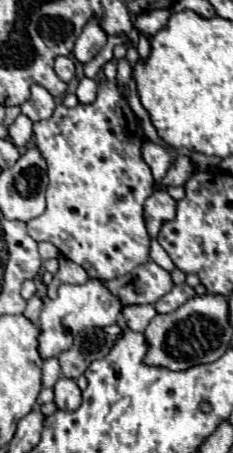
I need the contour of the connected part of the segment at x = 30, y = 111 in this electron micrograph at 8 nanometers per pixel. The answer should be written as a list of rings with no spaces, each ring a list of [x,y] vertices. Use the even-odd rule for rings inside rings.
[[[32,86],[30,100],[26,100],[20,108],[22,108],[22,114],[26,114],[32,122],[40,122],[40,120],[46,120],[52,116],[56,102],[46,88]]]

